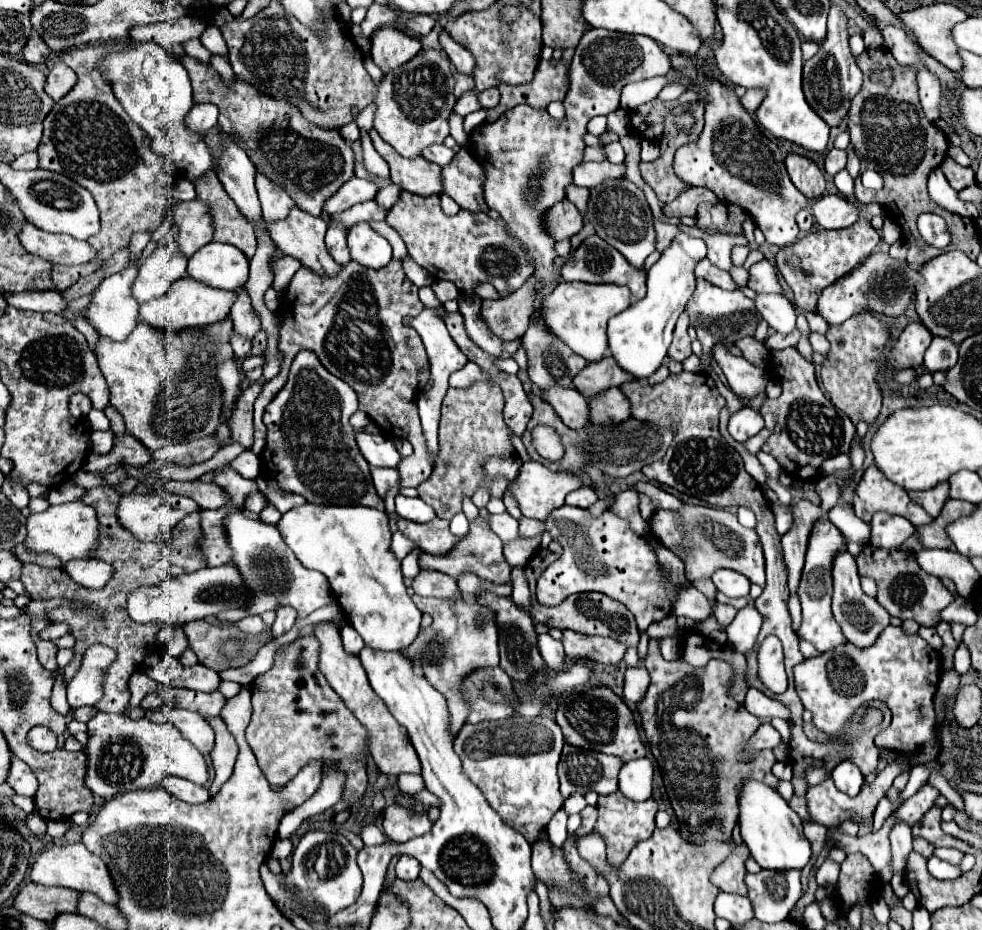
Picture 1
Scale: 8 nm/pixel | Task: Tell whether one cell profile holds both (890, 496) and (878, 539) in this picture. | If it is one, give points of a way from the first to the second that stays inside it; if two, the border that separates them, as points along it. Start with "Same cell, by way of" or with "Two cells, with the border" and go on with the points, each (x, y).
Two cells, with the border (870, 524), (876, 513), (889, 513), (906, 518), (916, 527)

